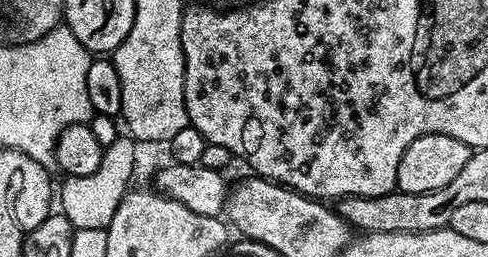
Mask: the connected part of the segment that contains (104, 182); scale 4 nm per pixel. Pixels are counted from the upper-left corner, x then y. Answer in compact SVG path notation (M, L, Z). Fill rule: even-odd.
M118 134L112 144L104 147L103 162L95 169L95 174L82 176L65 176L59 184L60 211L73 223L74 229L95 230L108 229L119 202L130 187L129 179L133 176L133 167L137 164L138 141L128 134ZM129 184L129 185L128 185Z

